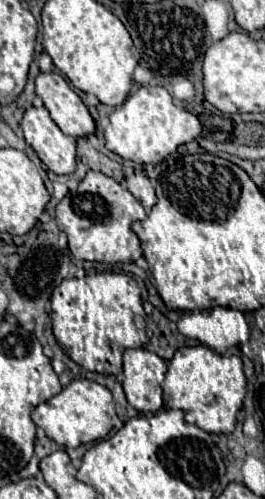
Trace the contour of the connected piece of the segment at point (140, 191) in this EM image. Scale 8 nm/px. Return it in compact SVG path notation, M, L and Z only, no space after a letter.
M132 175L132 177L126 179L126 185L128 185L128 191L144 205L144 209L150 211L152 205L156 203L156 195L154 195L154 189L152 189L148 177Z

